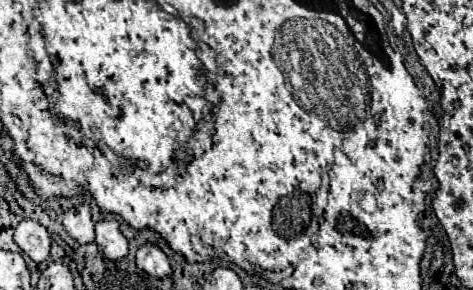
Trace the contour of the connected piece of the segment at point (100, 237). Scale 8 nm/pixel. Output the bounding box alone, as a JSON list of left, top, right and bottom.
[95,220,129,260]

